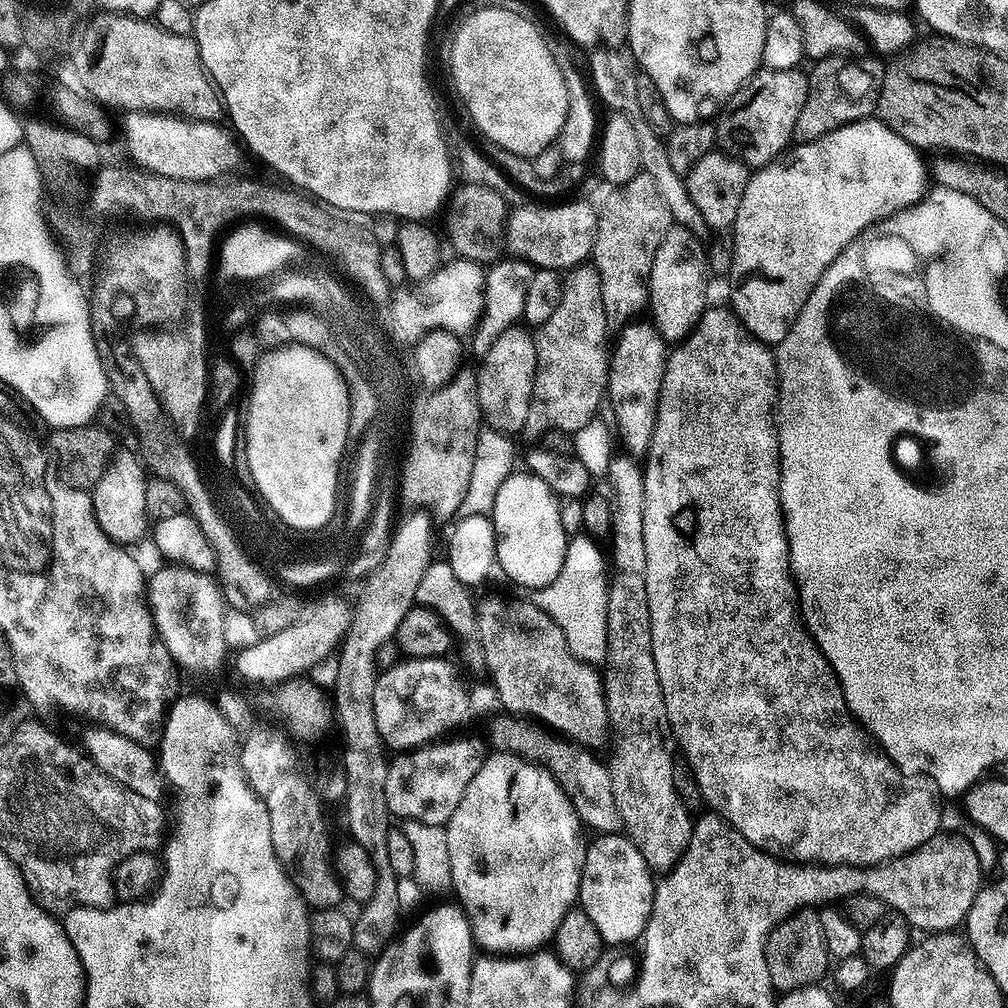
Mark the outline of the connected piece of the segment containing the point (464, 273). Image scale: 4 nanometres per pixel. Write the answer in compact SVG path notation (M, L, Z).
M452 258L449 264L448 261L441 263L439 270L428 280L397 289L390 300L391 339L397 345L415 346L427 332L440 330L450 331L461 338L467 337L479 324L480 316L484 313L485 275L485 269L474 261Z

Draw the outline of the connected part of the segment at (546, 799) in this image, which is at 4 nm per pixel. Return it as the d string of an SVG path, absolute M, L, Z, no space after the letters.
M497 752L485 755L482 766L474 778L470 778L470 786L466 786L466 794L462 794L462 802L458 802L458 810L448 819L446 825L446 846L450 846L450 887L456 891L455 899L468 915L468 925L472 928L472 939L480 944L488 954L527 954L543 949L544 944L553 939L558 930L558 922L562 920L568 909L577 903L580 894L580 871L584 865L584 850L586 840L580 837L582 825L576 817L572 800L558 786L558 782L551 776L547 768L533 764L531 760L524 760L513 752Z

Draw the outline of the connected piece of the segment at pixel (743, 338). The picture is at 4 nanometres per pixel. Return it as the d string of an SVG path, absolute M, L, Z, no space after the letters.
M705 307L700 321L692 329L689 336L675 345L676 348L667 353L664 362L664 377L660 379L660 397L656 407L656 421L654 422L654 434L646 453L646 463L644 469L644 513L642 514L642 542L646 542L646 598L650 606L650 646L654 654L654 670L658 670L658 682L662 686L662 698L666 702L666 718L670 736L682 751L683 759L688 761L688 765L694 770L694 778L698 778L698 786L704 795L704 804L711 811L721 815L746 842L750 842L755 848L760 848L763 852L770 852L777 858L791 858L796 862L815 862L818 864L855 864L857 866L867 866L870 864L880 864L884 860L891 860L894 856L900 856L904 852L914 850L922 846L932 836L941 831L940 828L940 804L938 793L931 783L925 782L919 776L909 776L907 772L900 771L879 747L874 743L867 731L858 723L855 716L849 712L844 702L844 693L840 682L832 674L832 668L828 665L828 659L821 654L820 649L813 637L808 635L808 629L798 619L798 593L792 574L788 566L788 539L784 533L784 509L780 506L780 447L776 437L776 422L774 413L778 401L778 381L776 378L776 358L773 349L756 340L742 326L742 322L737 318L736 313L731 307L712 308Z

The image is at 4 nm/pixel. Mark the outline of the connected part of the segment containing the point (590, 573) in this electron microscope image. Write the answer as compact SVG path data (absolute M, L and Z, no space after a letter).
M576 534L568 541L566 558L558 578L544 588L535 589L534 603L566 634L566 646L580 660L593 666L603 665L608 653L608 597L606 595L606 552L588 534Z

